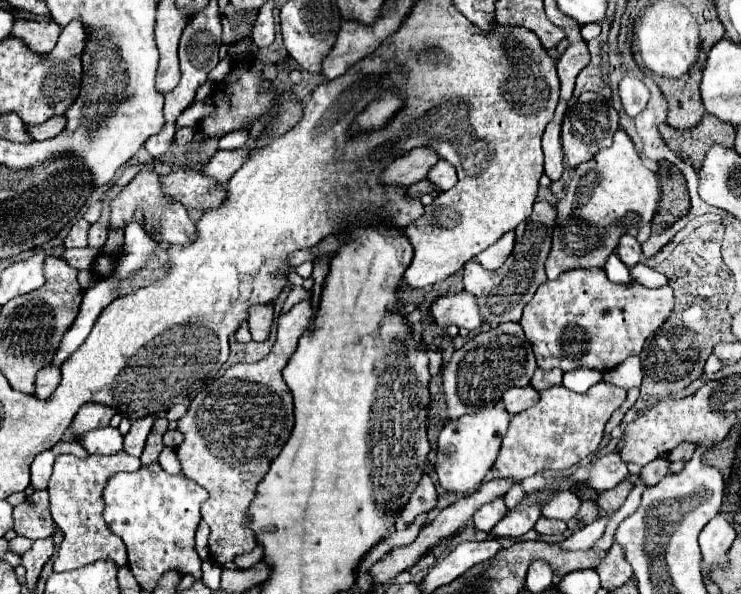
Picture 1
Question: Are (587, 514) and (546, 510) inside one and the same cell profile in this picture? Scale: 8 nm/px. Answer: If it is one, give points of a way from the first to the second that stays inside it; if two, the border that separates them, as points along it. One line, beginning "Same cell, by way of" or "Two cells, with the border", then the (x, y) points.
Two cells, with the border (566, 522), (570, 521), (573, 517), (575, 517), (575, 515), (577, 515), (579, 509), (581, 508), (582, 502)

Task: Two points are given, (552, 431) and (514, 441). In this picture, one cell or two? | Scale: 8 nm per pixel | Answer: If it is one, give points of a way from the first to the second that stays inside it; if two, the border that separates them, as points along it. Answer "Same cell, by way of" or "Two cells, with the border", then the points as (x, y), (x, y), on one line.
Same cell, by way of (533, 439)

